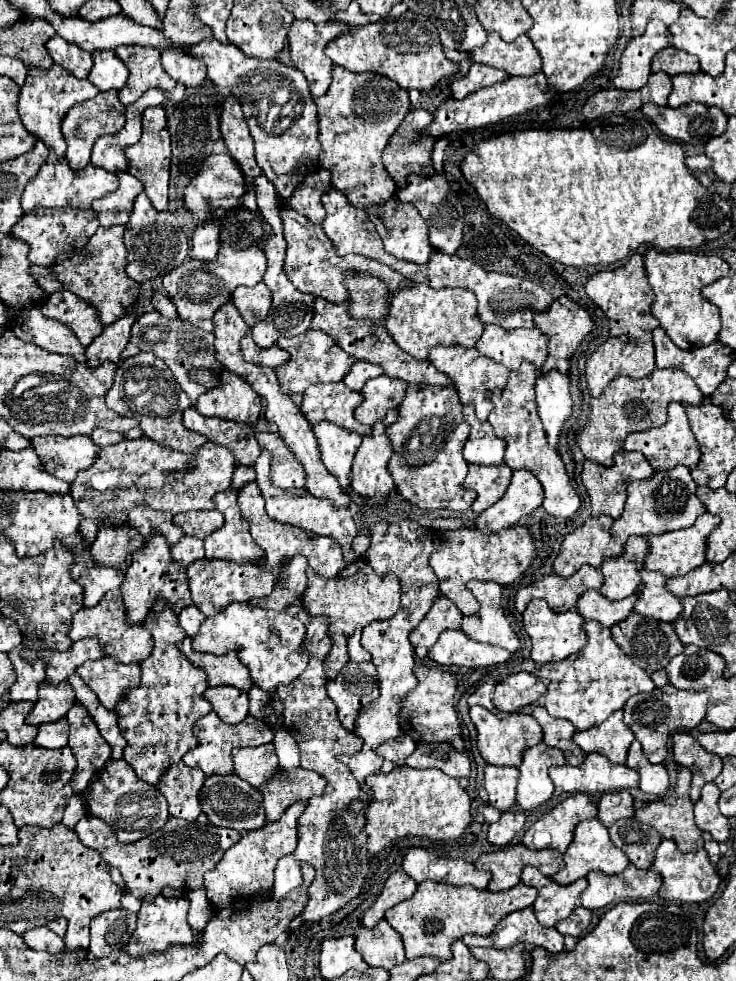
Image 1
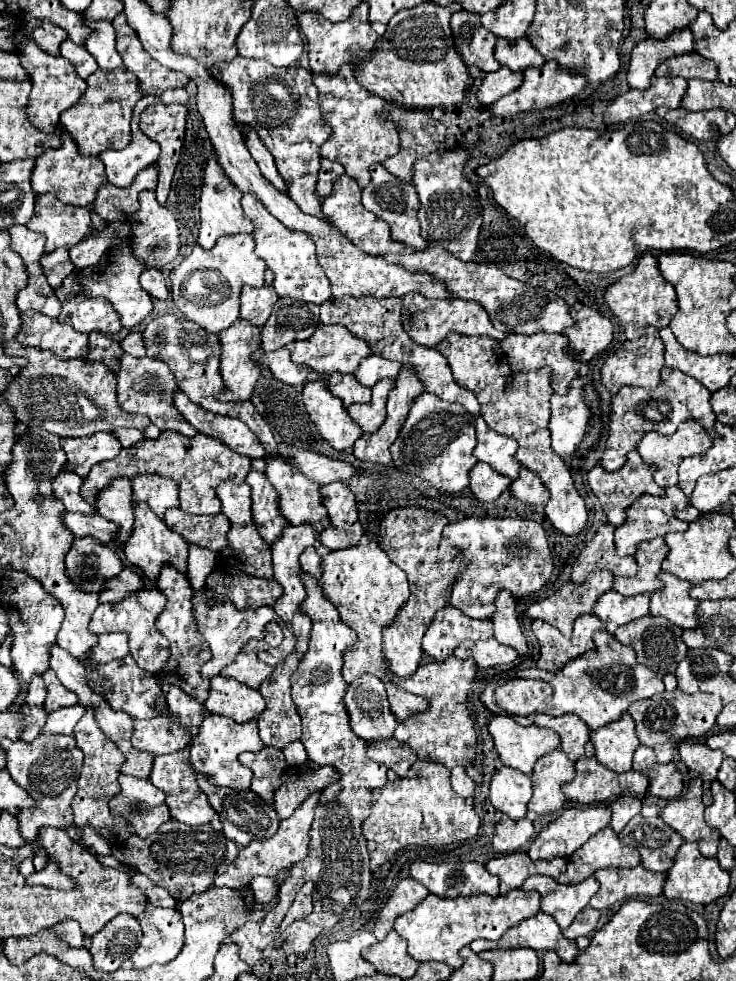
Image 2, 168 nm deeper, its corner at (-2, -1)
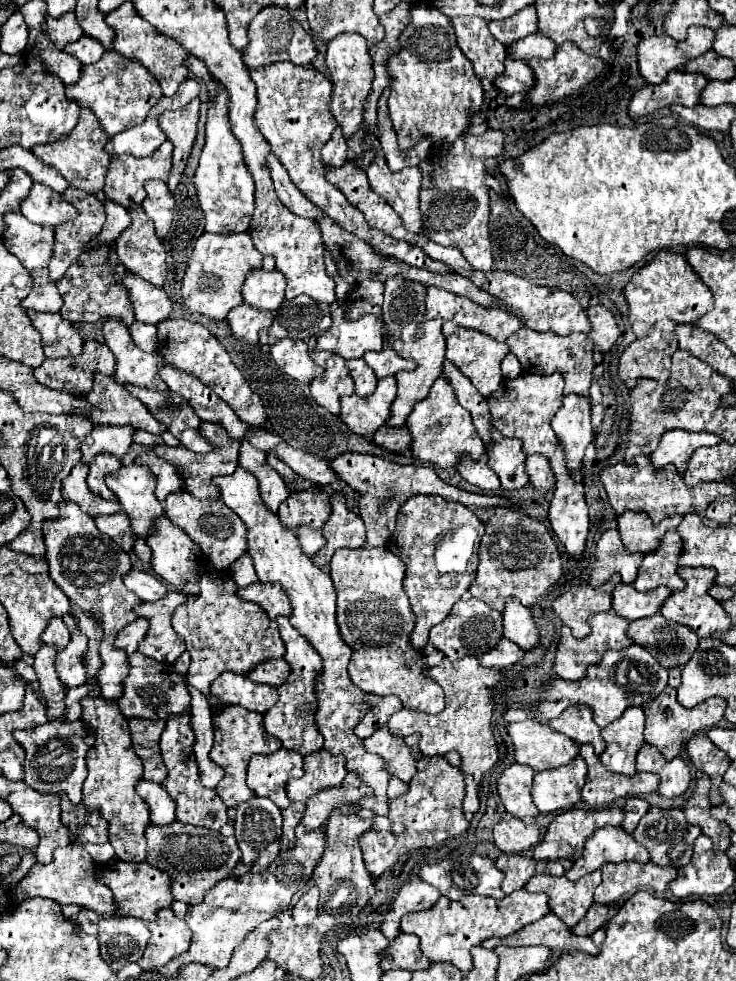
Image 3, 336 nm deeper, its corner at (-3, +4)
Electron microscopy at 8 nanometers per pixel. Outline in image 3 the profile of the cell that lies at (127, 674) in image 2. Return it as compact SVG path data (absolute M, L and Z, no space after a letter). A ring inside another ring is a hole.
M140 652L128 656L130 674L124 680L124 694L118 700L118 706L126 718L146 718L146 720L164 720L168 714L180 714L180 710L190 708L190 694L186 678L176 672L172 664L160 664L152 658L146 658Z

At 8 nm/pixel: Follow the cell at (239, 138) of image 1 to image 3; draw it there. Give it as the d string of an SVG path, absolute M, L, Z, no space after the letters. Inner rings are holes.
M270 154L268 156L268 170L272 174L272 180L274 180L274 188L276 188L276 194L278 194L278 200L296 216L300 218L308 218L308 220L316 220L320 222L324 218L324 212L320 212L308 198L304 198L304 194L292 184L288 172L284 170L284 166L280 164L280 160Z

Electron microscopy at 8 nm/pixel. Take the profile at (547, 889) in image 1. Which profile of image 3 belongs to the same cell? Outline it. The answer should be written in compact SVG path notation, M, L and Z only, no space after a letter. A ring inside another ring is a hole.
M600 870L572 882L564 876L548 876L548 874L536 874L528 880L524 886L528 892L544 892L550 896L550 910L566 924L576 926L588 908L594 904L594 890L600 884Z

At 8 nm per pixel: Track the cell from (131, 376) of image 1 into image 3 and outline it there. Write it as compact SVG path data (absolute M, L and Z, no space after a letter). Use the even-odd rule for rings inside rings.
M106 318L104 322L104 344L110 348L116 360L116 380L118 384L134 384L148 390L168 390L168 386L158 376L158 368L162 366L158 352L146 354L142 352L124 322L120 318Z

